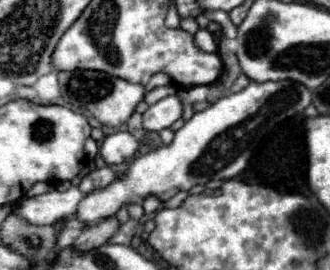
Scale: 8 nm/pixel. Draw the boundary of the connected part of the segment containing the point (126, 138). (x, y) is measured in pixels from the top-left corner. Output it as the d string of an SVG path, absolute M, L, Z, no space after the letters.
M118 131L114 135L108 135L100 145L100 155L108 165L120 165L130 159L134 159L140 143L138 139L128 131Z

